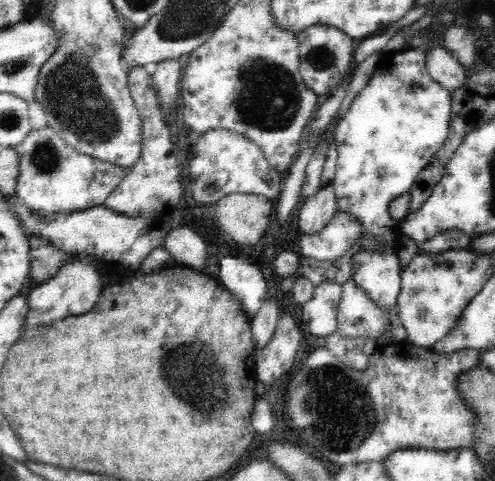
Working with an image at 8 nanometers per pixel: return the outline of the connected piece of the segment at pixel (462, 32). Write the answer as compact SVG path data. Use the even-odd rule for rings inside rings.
M453 25L446 30L443 40L446 49L462 63L464 69L469 70L474 64L476 40L478 40L473 28L466 25Z

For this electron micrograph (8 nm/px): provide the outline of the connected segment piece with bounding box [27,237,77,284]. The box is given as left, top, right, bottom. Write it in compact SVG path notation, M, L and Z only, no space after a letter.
M38 237L32 238L29 244L31 268L27 277L27 284L32 280L36 284L41 284L45 280L52 278L58 270L64 266L70 258L77 256L68 255L56 249L48 241Z

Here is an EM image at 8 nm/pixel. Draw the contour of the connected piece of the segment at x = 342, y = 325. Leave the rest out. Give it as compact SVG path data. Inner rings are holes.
M352 280L343 286L342 297L337 308L337 330L347 337L377 339L382 333L397 340L405 340L403 325L395 308L390 312L371 302L364 288Z

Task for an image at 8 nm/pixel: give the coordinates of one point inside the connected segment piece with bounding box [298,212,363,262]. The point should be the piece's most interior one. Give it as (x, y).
(340, 234)

